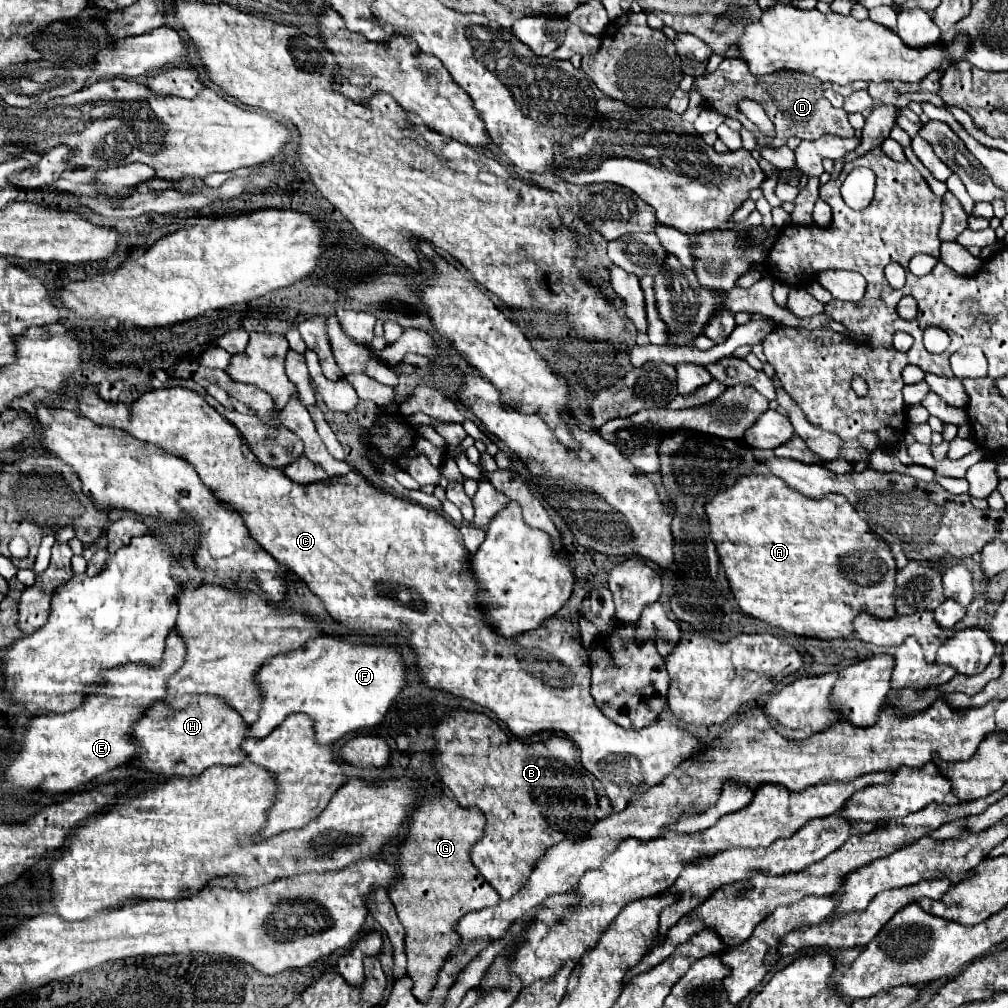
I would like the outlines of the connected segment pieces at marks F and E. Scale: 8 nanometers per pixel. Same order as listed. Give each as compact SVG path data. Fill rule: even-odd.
M315 637L295 651L289 651L285 655L275 655L273 659L269 659L269 663L265 663L255 675L255 683L263 695L263 703L261 703L259 719L249 727L247 737L259 741L267 737L277 725L281 725L287 715L305 713L309 719L313 719L317 743L331 745L339 737L347 735L349 731L375 727L383 721L391 703L405 687L405 667L399 663L399 653L393 647L377 645L377 643L353 645L333 637Z
M171 631L161 663L125 663L113 669L105 669L101 671L99 685L87 687L81 707L65 715L43 715L29 721L19 753L3 771L3 793L11 797L17 797L19 791L27 789L41 789L49 795L71 793L101 773L131 761L137 753L137 743L131 739L133 723L145 715L145 711L155 701L161 701L167 695L165 687L169 675L173 675L183 665L183 657L185 641L175 631ZM109 679L119 679L117 685L111 687L111 699L107 697Z

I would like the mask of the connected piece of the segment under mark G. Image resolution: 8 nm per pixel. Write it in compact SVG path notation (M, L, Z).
M445 793L427 795L409 819L405 841L397 845L397 871L401 871L401 883L387 893L405 927L407 975L413 979L413 995L421 1001L431 995L437 973L451 953L451 947L459 945L455 933L459 919L469 911L491 907L501 901L497 891L469 861L469 849L483 837L483 831L485 819L477 807L461 807Z

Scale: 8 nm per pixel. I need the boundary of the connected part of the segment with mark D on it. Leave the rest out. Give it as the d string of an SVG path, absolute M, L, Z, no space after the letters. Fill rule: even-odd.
M723 59L713 73L695 79L693 87L701 93L701 97L707 101L709 107L713 107L717 113L721 113L725 117L737 119L747 131L751 131L755 135L759 147L777 149L777 147L785 145L785 141L793 135L797 135L799 139L819 139L821 135L827 135L827 133L837 135L837 137L855 135L855 129L851 127L851 123L847 119L847 113L843 109L835 109L829 103L829 99L823 95L823 83L811 75L779 71L773 75L765 75L763 79L755 79L755 75L749 73L749 67L741 59ZM741 99L753 99L765 109L765 113L769 115L769 119L775 125L775 131L777 131L775 139L767 139L765 135L761 135L759 129L753 123L749 123L749 119L745 119L745 115L741 115L737 111L737 101L741 101Z

